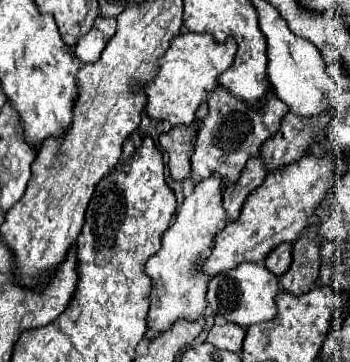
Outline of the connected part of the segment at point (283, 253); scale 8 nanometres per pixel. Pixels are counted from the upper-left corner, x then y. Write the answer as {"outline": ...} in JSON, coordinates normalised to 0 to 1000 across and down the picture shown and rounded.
{"outline":[[[811,669],[811,674],[789,680],[766,702],[766,713],[760,713],[754,729],[760,729],[760,740],[771,751],[783,751],[789,762],[806,762],[817,751],[817,740],[829,740],[829,729],[834,729],[834,674]]]}

